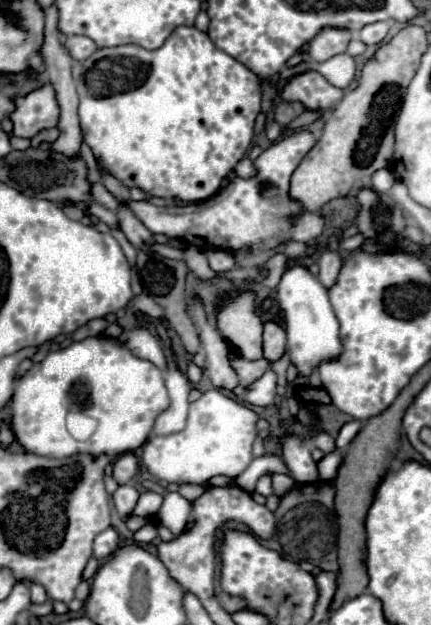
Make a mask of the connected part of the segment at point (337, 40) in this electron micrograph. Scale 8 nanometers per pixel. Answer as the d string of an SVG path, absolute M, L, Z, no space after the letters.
M325 27L309 43L309 57L313 61L327 61L329 57L343 53L347 49L351 37L353 37L353 31L349 31L349 29Z

